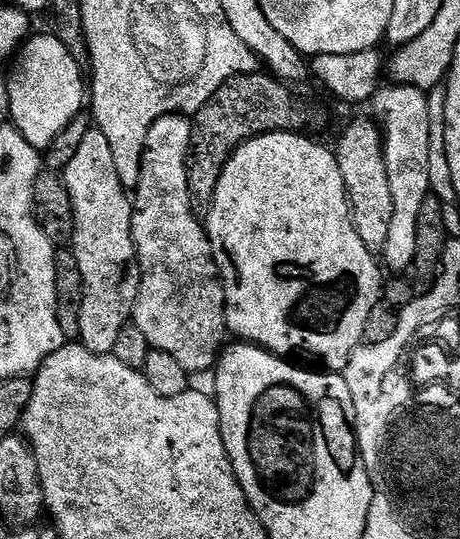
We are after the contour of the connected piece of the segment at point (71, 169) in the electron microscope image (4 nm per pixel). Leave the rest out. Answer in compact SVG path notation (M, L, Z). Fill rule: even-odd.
M92 129L80 143L76 157L64 168L66 188L74 206L75 232L72 236L72 254L78 260L82 274L82 298L76 311L82 346L97 355L109 355L114 350L120 333L131 322L138 290L142 288L142 267L138 263L138 246L134 243L135 204L130 204L127 184L118 172L116 156L105 133Z

